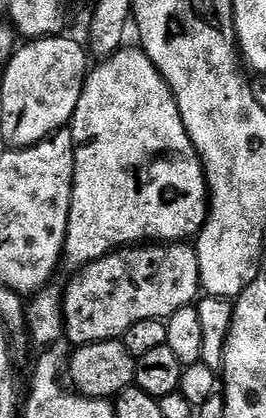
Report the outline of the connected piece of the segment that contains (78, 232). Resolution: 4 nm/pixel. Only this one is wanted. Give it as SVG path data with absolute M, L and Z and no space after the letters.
M122 47L118 53L104 58L101 65L92 70L86 76L85 86L79 95L79 107L75 107L75 115L71 122L73 151L75 159L75 175L73 176L73 198L71 199L71 211L69 212L69 226L65 236L66 262L70 261L73 267L90 265L122 247L133 247L141 242L149 243L181 243L181 221L185 221L185 209L209 209L209 205L201 205L201 185L205 182L205 166L201 163L201 157L197 154L197 148L191 143L187 131L183 127L183 119L179 115L177 100L160 71L151 63L151 59L140 47Z

